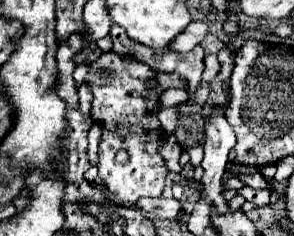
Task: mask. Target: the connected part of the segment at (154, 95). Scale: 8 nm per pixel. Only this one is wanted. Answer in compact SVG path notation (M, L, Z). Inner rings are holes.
M114 51L102 53L98 61L94 61L88 67L88 73L84 81L90 85L92 91L92 105L90 115L100 125L100 161L98 161L98 177L94 179L96 187L102 187L110 191L120 203L132 203L136 205L142 197L160 197L164 191L164 179L168 175L168 169L164 165L164 159L160 157L158 149L164 139L164 129L158 121L160 111L160 95L168 89L186 89L188 79L180 73L158 73L156 69L148 67L146 63L124 57ZM106 71L112 77L100 77L100 73ZM148 79L158 79L158 89L146 89L144 83ZM124 149L128 153L126 163L116 161L116 153Z

